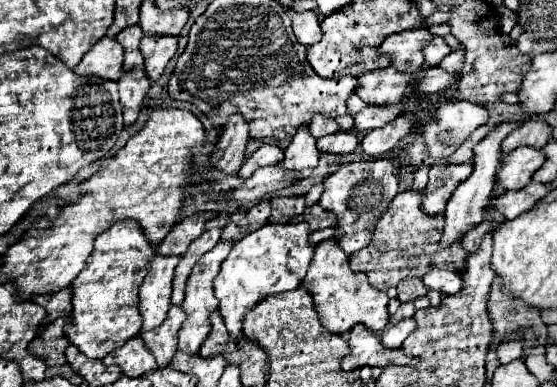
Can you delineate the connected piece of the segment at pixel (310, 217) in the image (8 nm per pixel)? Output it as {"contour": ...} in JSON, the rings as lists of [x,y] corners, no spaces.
{"contour":[[[315,204],[315,206],[307,208],[307,212],[305,212],[305,214],[299,214],[299,216],[295,216],[295,218],[291,218],[291,220],[295,220],[295,222],[301,222],[301,220],[305,220],[305,222],[311,226],[311,230],[317,230],[317,228],[335,226],[335,222],[337,222],[337,216],[335,216],[333,212],[327,212],[327,210],[323,210],[319,204]]]}

